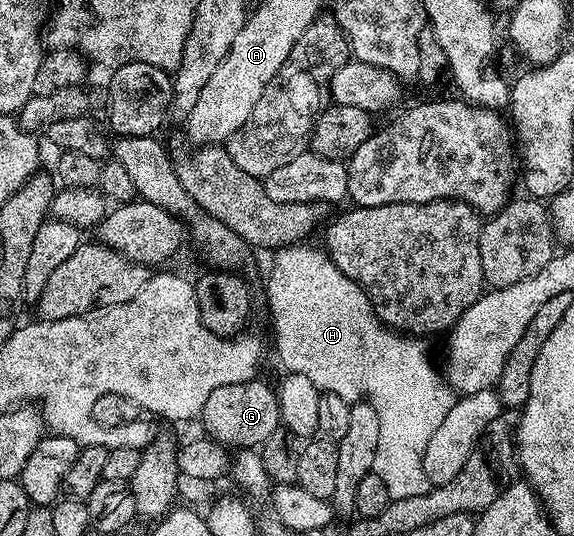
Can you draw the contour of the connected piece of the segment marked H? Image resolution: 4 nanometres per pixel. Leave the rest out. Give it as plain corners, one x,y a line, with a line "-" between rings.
295,244
293,246
281,247
273,255
274,263
270,266
270,275
266,278
266,302
270,305
270,318
274,321
274,346
278,349
278,358
282,361
282,370
299,374
300,376
308,376
308,380
312,380
312,384
316,384
319,392
335,394
340,396
345,402
351,404
367,401
372,404
372,408
376,408
376,416
380,420
380,444
376,448
376,460
374,461
373,473
380,476
380,480
384,480
391,499
408,498
410,496
420,496
424,492
430,490
430,481
428,476
424,476
424,448
428,448
428,440
432,440
432,436
436,433
436,428
440,428
440,423
444,420
444,416
448,416
448,412
452,409
456,401
456,394
453,389
444,381
443,375
436,367
430,363
430,354
421,346
417,337
409,334
401,333
397,330
390,329
385,326
378,318
378,313
374,311
374,306
370,303
370,298
361,290
356,283
348,280
348,276
344,276
344,272
340,272
340,268
336,268
336,264
330,259
329,253
325,249
310,246
311,244

